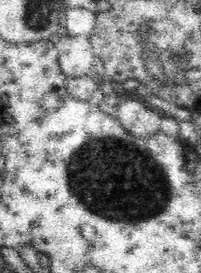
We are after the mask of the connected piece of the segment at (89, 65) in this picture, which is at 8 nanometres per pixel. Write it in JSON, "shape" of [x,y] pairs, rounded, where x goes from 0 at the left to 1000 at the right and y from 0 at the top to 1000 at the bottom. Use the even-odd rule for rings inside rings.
{"shape":[[[318,128],[274,176],[294,194],[299,249],[348,286],[443,275],[473,242],[483,209],[448,128]]]}

